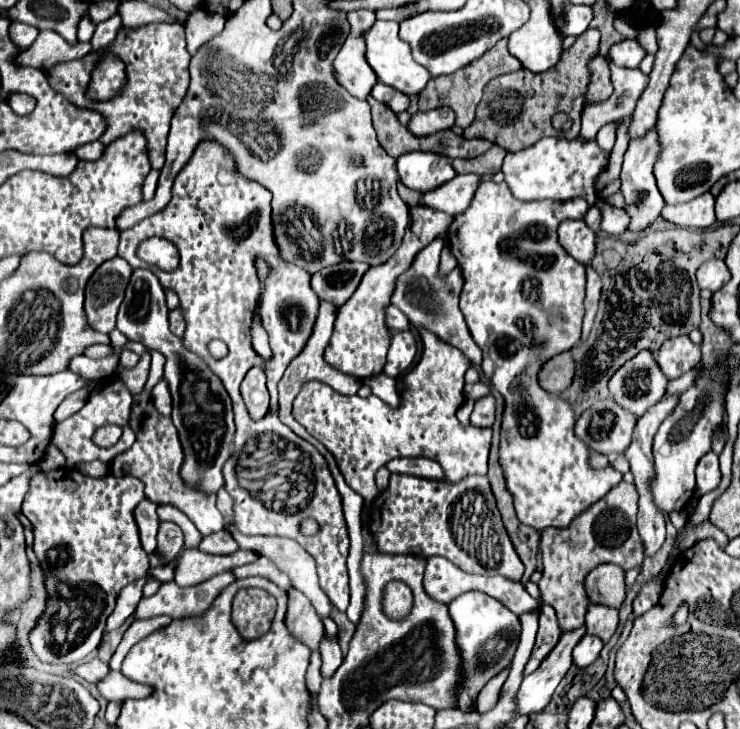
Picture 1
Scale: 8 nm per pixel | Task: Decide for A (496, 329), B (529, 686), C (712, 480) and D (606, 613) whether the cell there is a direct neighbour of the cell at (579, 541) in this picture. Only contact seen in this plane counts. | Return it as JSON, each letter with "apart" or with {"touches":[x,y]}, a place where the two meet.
{"A":{"touches":[583,512]},"B":{"touches":[572,630]},"C":"apart","D":{"touches":[585,614]}}

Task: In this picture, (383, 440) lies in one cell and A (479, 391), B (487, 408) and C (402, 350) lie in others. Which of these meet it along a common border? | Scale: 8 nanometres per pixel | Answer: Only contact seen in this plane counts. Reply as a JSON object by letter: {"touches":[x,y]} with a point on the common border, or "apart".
{"A":{"touches":[463,391]},"B":{"touches":[480,426]},"C":{"touches":[412,365]}}

